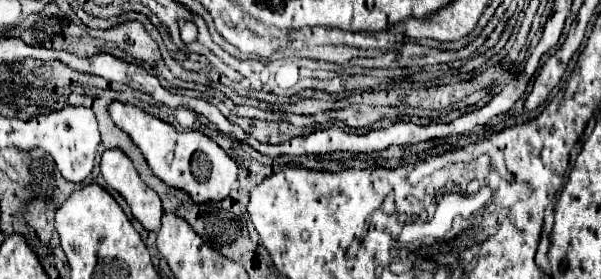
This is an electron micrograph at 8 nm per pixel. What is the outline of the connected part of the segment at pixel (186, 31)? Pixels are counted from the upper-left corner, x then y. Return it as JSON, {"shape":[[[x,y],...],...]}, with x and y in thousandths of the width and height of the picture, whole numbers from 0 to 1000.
{"shape":[[[306,75],[300,82],[300,140],[306,154],[316,154],[316,147],[326,147],[326,90],[319,75]]]}

